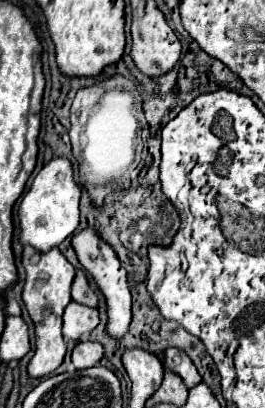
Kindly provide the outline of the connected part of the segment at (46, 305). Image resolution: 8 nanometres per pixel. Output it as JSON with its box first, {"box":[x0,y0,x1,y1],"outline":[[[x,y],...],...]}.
{"box":[22,247,76,377],"outline":[[[24,247],[22,263],[26,269],[22,299],[36,327],[36,353],[28,365],[28,373],[30,377],[44,377],[62,365],[66,353],[66,343],[62,339],[62,313],[70,303],[70,285],[74,281],[76,269],[68,263],[58,247],[52,247],[46,253],[34,251],[34,247]]]}

